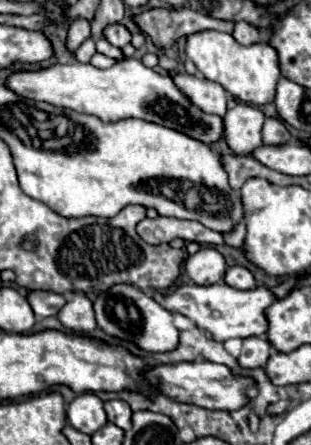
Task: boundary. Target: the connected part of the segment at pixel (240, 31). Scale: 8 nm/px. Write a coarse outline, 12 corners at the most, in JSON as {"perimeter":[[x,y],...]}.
{"perimeter":[[236,22],[232,36],[244,46],[262,40],[260,30],[248,22]]}

